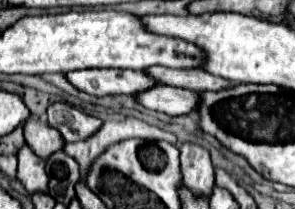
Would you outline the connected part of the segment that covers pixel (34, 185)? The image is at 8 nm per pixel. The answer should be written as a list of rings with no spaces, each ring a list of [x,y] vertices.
[[[28,146],[18,152],[18,180],[26,192],[48,192],[48,174],[44,170],[44,160],[38,158]]]

